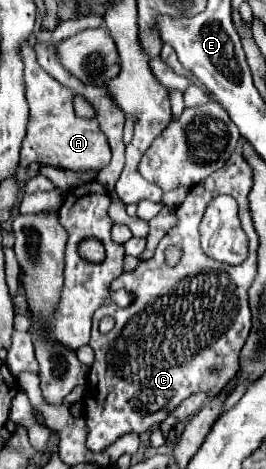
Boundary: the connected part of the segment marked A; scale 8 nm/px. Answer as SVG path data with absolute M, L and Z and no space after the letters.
M23 42L19 46L19 56L25 64L25 96L29 104L29 124L20 150L19 165L27 166L31 162L49 164L67 170L101 170L111 160L111 148L107 136L99 128L95 118L85 120L77 118L71 106L73 92L61 86L55 78L51 78L35 58L35 50Z

